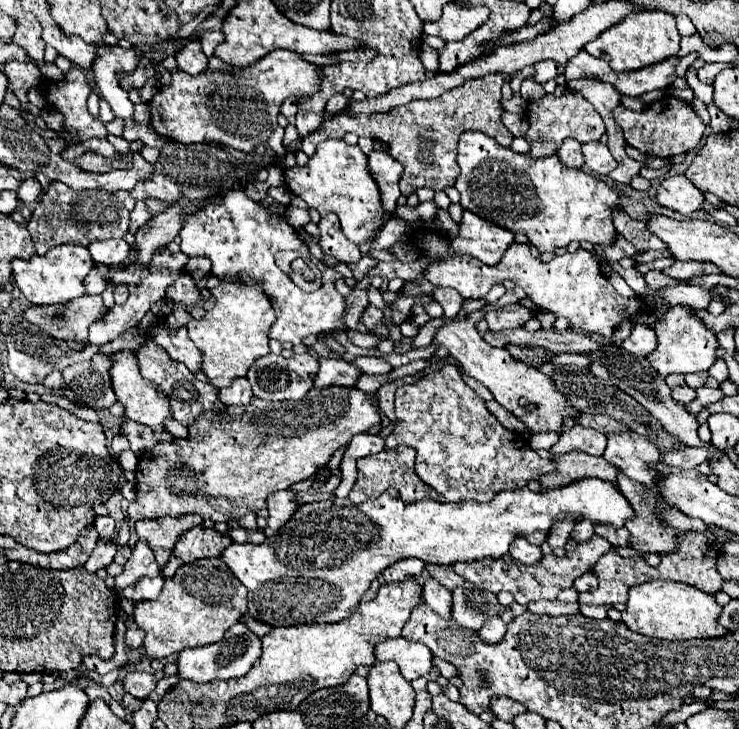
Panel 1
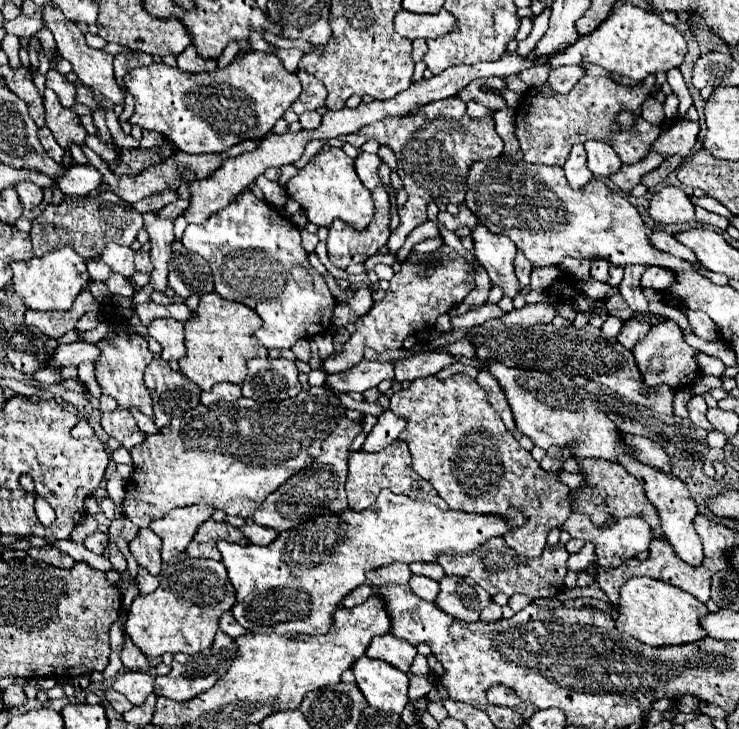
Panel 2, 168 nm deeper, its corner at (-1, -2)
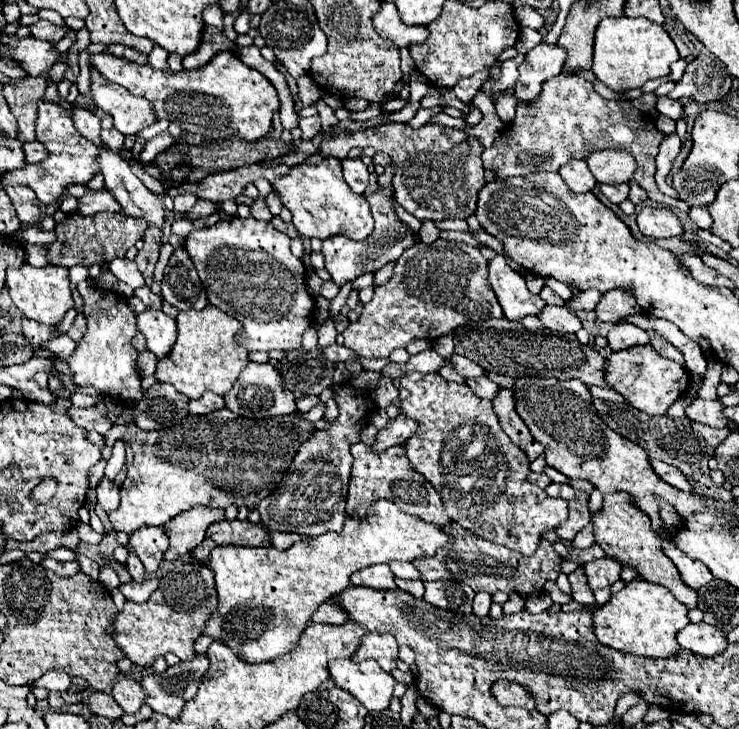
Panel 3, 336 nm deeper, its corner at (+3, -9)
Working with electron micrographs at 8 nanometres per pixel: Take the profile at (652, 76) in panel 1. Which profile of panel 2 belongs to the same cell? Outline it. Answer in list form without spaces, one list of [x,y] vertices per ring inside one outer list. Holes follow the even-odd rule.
[[[649,75],[638,86],[623,86],[609,78],[583,76],[577,86],[567,92],[555,92],[547,82],[529,88],[515,114],[515,138],[521,146],[523,160],[531,164],[563,166],[569,158],[573,144],[585,144],[587,140],[603,140],[616,151],[622,162],[635,164],[647,156],[653,140],[661,132],[661,126],[645,122],[641,118],[641,104],[649,97],[655,83],[655,75]],[[619,112],[635,112],[637,126],[615,130]]]

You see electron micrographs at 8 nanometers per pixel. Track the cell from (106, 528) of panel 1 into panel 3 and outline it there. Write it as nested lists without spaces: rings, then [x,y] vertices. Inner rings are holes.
[[[103,477],[97,485],[97,501],[105,513],[111,513],[111,509],[115,511],[115,507],[119,507],[119,487],[107,477]]]

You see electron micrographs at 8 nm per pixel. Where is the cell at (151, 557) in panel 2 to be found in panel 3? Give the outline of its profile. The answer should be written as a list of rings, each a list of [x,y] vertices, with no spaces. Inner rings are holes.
[[[139,527],[129,535],[129,553],[137,555],[147,573],[155,573],[163,559],[165,549],[169,547],[163,527]]]

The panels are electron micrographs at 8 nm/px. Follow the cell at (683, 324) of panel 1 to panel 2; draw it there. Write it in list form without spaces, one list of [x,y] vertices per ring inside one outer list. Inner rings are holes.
[[[671,320],[655,324],[649,330],[649,334],[643,340],[639,340],[639,344],[633,346],[631,352],[635,356],[639,372],[643,374],[643,382],[651,390],[655,390],[655,388],[659,388],[663,384],[669,386],[669,388],[687,388],[699,376],[699,368],[697,368],[697,362],[695,362],[697,350],[691,348],[683,340],[681,328],[675,322],[671,322]]]

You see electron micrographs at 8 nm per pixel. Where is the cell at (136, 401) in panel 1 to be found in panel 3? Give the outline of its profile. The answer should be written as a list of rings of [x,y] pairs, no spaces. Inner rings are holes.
[[[87,281],[79,283],[77,289],[85,301],[83,313],[87,319],[87,333],[79,341],[75,353],[67,359],[67,365],[73,373],[73,381],[77,385],[95,387],[113,401],[139,403],[139,399],[143,399],[141,377],[137,371],[139,351],[131,345],[131,339],[137,331],[135,313],[129,309],[127,301],[113,291],[97,289]]]

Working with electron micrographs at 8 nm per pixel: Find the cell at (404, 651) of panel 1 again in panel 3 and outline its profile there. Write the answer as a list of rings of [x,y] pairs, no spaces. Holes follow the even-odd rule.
[[[367,633],[361,639],[359,651],[351,657],[353,661],[365,661],[365,659],[375,659],[379,667],[387,673],[397,669],[397,659],[399,659],[399,645],[391,633]]]

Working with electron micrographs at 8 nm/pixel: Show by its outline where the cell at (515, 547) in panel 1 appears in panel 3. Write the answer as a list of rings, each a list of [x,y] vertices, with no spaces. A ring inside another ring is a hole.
[[[411,371],[401,379],[401,389],[409,391],[409,397],[399,403],[401,415],[413,417],[419,423],[415,435],[411,435],[405,443],[407,457],[415,471],[429,479],[435,491],[439,491],[447,515],[471,533],[531,557],[537,551],[543,533],[555,531],[555,527],[567,521],[569,503],[565,499],[549,497],[543,489],[527,481],[529,459],[519,447],[511,443],[511,439],[507,439],[505,431],[499,427],[491,401],[479,399],[465,383],[459,385],[455,381],[447,381],[439,373],[423,375]]]

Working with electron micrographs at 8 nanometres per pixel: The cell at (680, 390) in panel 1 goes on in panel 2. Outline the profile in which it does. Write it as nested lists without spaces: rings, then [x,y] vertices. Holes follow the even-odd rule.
[[[693,396],[691,402],[687,404],[687,410],[689,410],[689,420],[691,420],[695,426],[699,426],[699,428],[703,428],[703,430],[707,430],[707,432],[713,430],[713,426],[711,426],[709,420],[705,418],[707,404],[705,404],[705,400],[703,400],[701,396]]]

